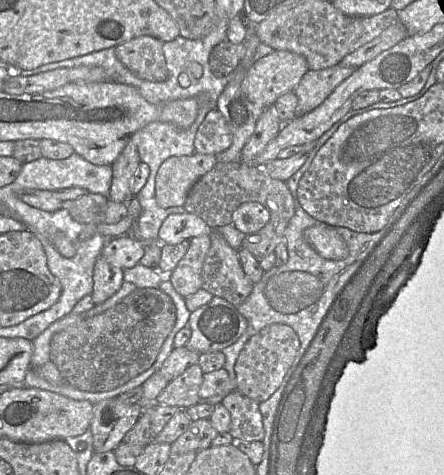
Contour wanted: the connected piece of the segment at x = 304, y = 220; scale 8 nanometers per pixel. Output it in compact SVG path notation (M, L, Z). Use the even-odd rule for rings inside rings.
M366 107L348 112L315 141L305 163L286 181L286 185L292 194L295 204L295 213L284 232L288 260L280 267L274 266L270 270L265 271L261 280L253 284L252 291L248 298L236 307L238 312L247 320L247 329L234 344L221 351L226 358L223 368L227 371L229 380L234 386L233 391L236 390L235 364L241 350L252 336L268 325L276 323L284 324L291 327L296 332L300 341L300 347L291 366L299 365L329 307L350 277L358 269L392 224L386 223L382 229L374 233L359 233L345 227L337 227L337 233L341 236L347 246L347 255L341 260L329 260L321 257L303 238L303 232L305 229L324 223L307 214L298 202L297 188L301 177L310 167L318 150L333 136L342 124L355 116L372 110L373 109Z

